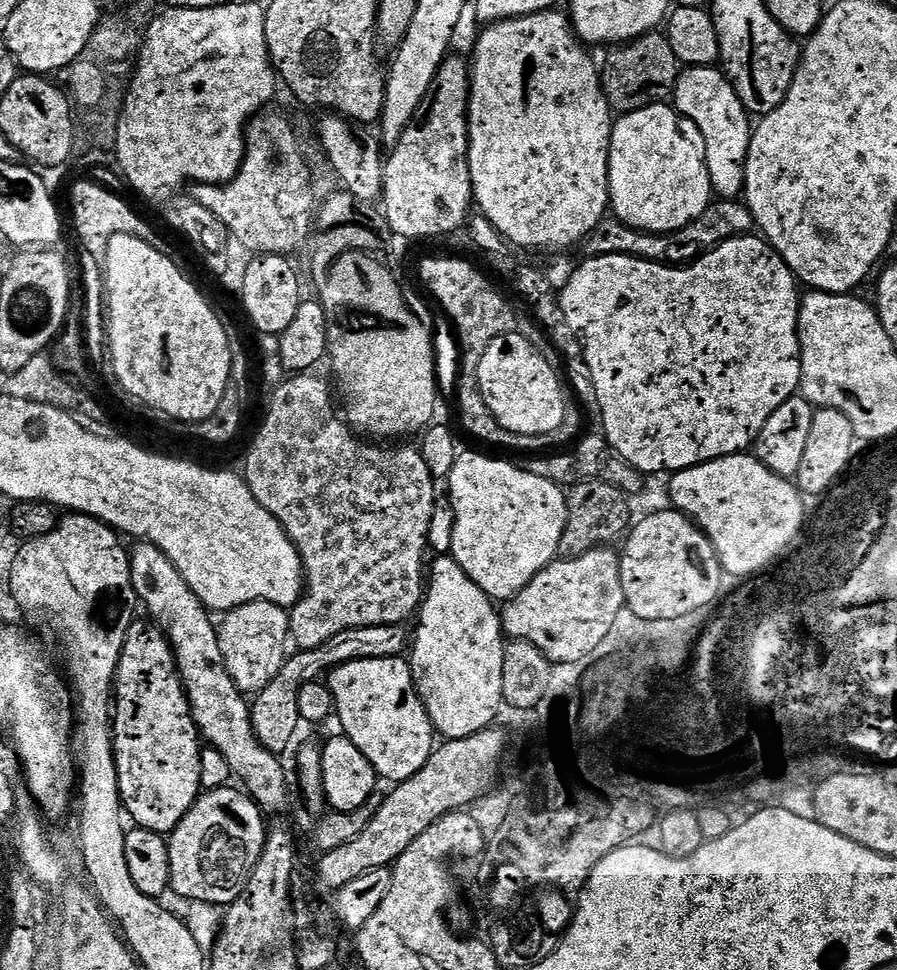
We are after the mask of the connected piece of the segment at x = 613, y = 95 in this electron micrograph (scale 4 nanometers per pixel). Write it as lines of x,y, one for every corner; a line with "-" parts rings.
663,31
647,32
627,44
613,47
609,52
612,53
608,61
602,64
602,87
613,113
642,110
673,99
682,65
674,50
670,50
670,42

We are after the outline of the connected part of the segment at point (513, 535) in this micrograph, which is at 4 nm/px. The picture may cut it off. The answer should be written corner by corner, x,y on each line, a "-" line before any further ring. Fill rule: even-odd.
461,451
446,479
446,486
452,495
450,507
456,516
450,555
493,601
503,602
516,596
547,564
557,559
568,517
568,497
561,485
530,474
519,463
495,460
480,452

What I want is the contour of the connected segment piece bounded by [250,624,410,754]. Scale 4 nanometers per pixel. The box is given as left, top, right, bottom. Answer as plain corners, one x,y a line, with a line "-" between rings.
404,624
358,626
354,630
342,630
342,634
334,634
330,642
317,648
293,651
285,660
277,676
264,689
255,693
250,704
252,725
262,746
266,746
266,750
277,754
284,754
288,747
291,749
292,739
295,738
296,731
302,727
300,695
305,686
317,683
325,674
346,662
358,662
362,658
404,656
410,644
410,632
406,629

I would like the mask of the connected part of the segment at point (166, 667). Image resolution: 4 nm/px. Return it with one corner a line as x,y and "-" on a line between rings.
134,622
114,681
114,751
122,808
133,825
171,834
194,806
200,788
202,737
176,670
168,637
155,623

